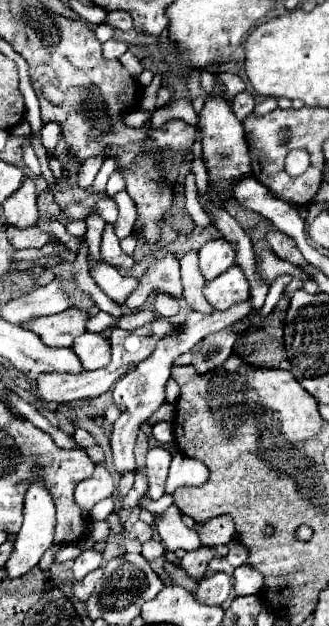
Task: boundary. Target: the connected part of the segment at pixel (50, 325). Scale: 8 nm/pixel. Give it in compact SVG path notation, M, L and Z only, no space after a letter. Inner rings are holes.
M69 307L57 315L29 319L21 327L35 331L35 335L39 335L51 347L71 347L73 339L87 331L85 329L87 321L89 321L87 311L79 307Z

